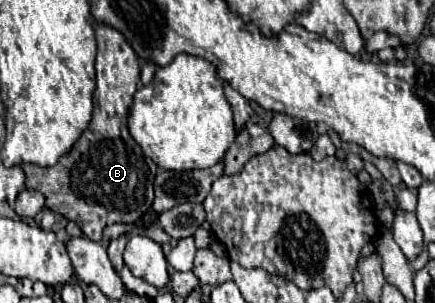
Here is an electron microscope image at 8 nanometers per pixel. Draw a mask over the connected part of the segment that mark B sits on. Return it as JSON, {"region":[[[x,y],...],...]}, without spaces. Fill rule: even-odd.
{"region":[[[96,25],[96,91],[94,113],[88,129],[80,135],[74,147],[60,157],[52,167],[26,163],[26,187],[44,193],[46,207],[74,221],[82,233],[92,239],[102,239],[102,229],[112,223],[134,223],[150,209],[154,191],[156,165],[148,163],[142,149],[134,143],[126,129],[126,115],[132,105],[132,95],[138,89],[140,65],[126,37],[110,25]],[[78,161],[78,165],[76,165]],[[76,169],[76,189],[72,189],[72,171]]]}

